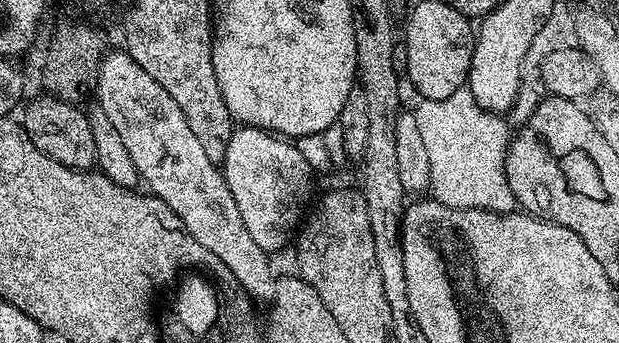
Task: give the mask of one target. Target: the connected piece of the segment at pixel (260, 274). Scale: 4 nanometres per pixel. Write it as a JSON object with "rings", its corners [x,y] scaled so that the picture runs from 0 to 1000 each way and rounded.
{"rings":[[[205,157],[202,166],[187,160],[174,169],[162,236],[152,257],[152,286],[158,318],[171,327],[171,338],[178,338],[178,362],[191,373],[191,397],[197,397],[197,420],[204,420],[204,443],[210,443],[210,466],[216,466],[216,490],[226,507],[231,539],[284,621],[288,641],[294,641],[297,671],[315,706],[346,735],[346,746],[352,746],[359,770],[372,781],[383,837],[399,866],[402,857],[407,869],[438,872],[443,808],[439,810],[439,776],[433,767],[435,743],[417,723],[417,711],[410,711],[410,688],[397,676],[397,653],[391,653],[384,595],[378,595],[378,571],[372,571],[372,548],[357,487],[342,472],[339,455],[333,455],[333,431],[326,431],[326,420],[320,420],[320,397],[307,385],[307,362],[294,315],[281,303],[275,268],[268,268],[268,257],[262,257],[262,245],[255,245],[249,222],[242,222],[242,210],[236,210],[233,190]]]}

